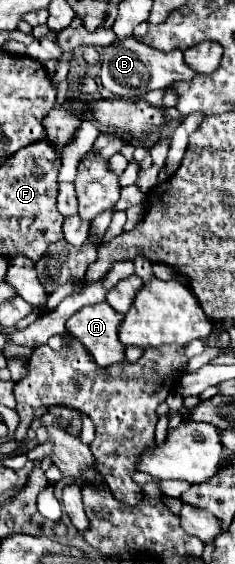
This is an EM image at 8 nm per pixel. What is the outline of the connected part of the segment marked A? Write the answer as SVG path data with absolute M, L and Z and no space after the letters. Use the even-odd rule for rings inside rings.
M107 302L83 306L67 320L67 332L89 350L101 368L107 368L125 360L125 346L117 336L121 320L123 314L117 314Z

